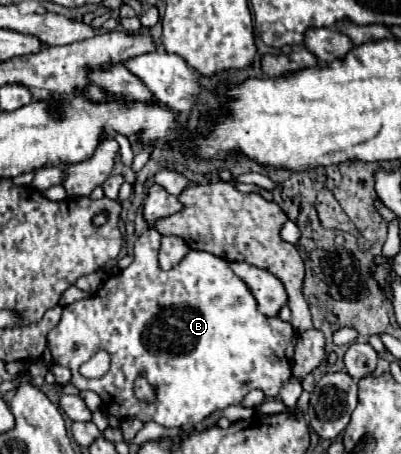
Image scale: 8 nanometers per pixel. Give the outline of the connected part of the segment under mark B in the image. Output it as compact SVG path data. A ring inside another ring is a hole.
M147 229L135 241L133 251L133 263L117 275L111 275L105 285L91 295L91 299L79 299L71 305L65 305L61 321L47 335L47 345L53 361L57 365L69 367L73 373L69 383L81 391L95 391L101 397L105 411L119 419L137 417L143 423L155 421L163 427L195 425L219 409L239 405L251 389L263 389L267 397L277 397L281 385L291 377L293 343L289 339L289 355L285 359L285 335L281 331L273 331L275 323L285 325L285 321L279 317L267 317L257 311L253 299L249 301L249 297L245 297L245 283L231 273L229 263L205 251L189 251L179 265L175 265L171 271L163 271L157 259L159 233L155 229ZM143 335L157 339L155 343L145 343ZM97 351L107 351L111 355L111 367L107 375L101 379L81 377L79 365L89 361ZM141 373L151 385L157 387L155 403L143 403L133 395L133 383Z

